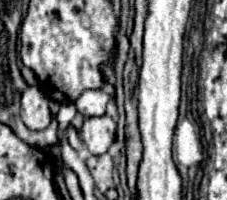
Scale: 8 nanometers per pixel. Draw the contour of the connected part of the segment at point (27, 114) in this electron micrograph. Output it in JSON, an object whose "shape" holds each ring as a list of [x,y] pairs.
{"shape":[[[28,86],[22,94],[22,120],[30,130],[44,130],[50,126],[52,116],[48,110],[48,96],[40,86]]]}

